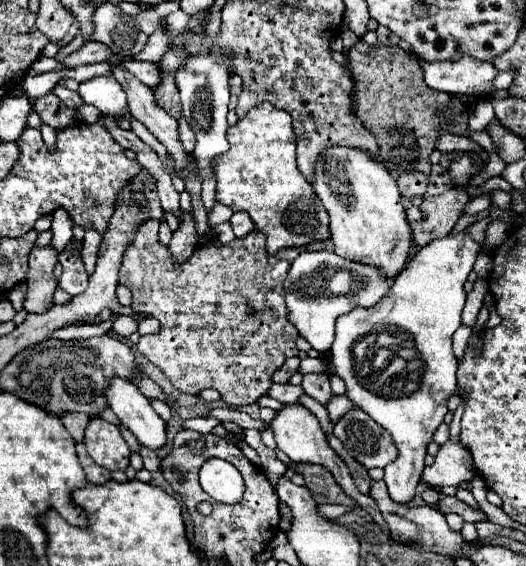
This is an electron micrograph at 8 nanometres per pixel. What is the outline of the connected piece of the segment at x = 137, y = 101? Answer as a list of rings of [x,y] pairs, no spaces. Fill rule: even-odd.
[[[112,59],[112,65],[114,65],[112,75],[118,79],[118,83],[122,85],[122,89],[126,91],[132,115],[136,119],[140,119],[148,127],[148,131],[168,149],[168,153],[176,159],[176,175],[182,177],[180,169],[186,165],[188,153],[180,147],[180,141],[178,141],[178,121],[174,117],[170,117],[168,113],[164,113],[154,103],[152,89],[148,85],[140,83],[128,71],[122,71],[118,67],[118,63],[120,63],[118,59]]]

